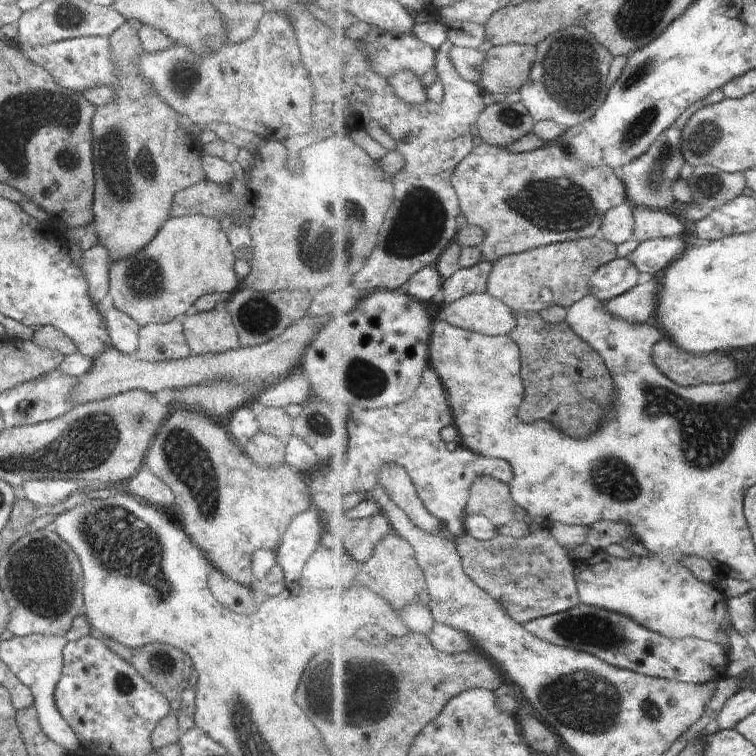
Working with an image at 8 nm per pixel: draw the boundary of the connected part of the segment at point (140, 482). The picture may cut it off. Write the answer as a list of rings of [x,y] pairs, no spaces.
[[[143,464],[139,471],[128,481],[127,488],[138,498],[146,500],[148,504],[160,506],[161,509],[164,509],[164,506],[172,506],[172,502],[174,502],[172,490],[164,482],[160,482],[150,472],[146,464]]]

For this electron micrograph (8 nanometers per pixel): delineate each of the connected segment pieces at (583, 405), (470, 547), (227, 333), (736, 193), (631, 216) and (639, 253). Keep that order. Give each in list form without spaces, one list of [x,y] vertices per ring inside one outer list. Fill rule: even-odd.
[[[518,312],[516,315],[518,326],[510,335],[522,351],[521,374],[526,387],[519,416],[525,423],[552,422],[574,438],[586,438],[609,417],[619,396],[615,377],[605,358],[568,321],[549,323],[540,313]]]
[[[534,522],[530,525],[531,535],[528,537],[509,537],[496,535],[492,540],[483,541],[475,536],[466,534],[456,539],[460,554],[463,555],[463,565],[476,581],[478,586],[487,590],[497,598],[506,608],[508,614],[522,624],[569,611],[581,603],[579,588],[575,578],[576,563],[569,563],[565,559],[565,548],[553,535],[552,528],[543,522]]]
[[[226,308],[182,318],[183,333],[194,354],[216,354],[238,349],[239,338]]]
[[[714,165],[695,167],[687,181],[693,193],[692,204],[713,211],[735,201],[748,188],[745,173],[729,173]]]
[[[622,203],[608,212],[603,222],[601,236],[613,243],[624,244],[635,236],[636,219],[634,206]]]
[[[679,237],[652,239],[640,243],[629,258],[639,266],[641,272],[652,274],[656,278],[662,276],[672,263],[680,260],[688,248],[690,244]]]

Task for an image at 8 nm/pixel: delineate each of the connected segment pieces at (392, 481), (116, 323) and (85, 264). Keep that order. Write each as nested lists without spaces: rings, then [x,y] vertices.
[[[390,462],[388,466],[384,466],[380,473],[380,485],[418,526],[434,534],[447,534],[444,522],[428,510],[426,503],[418,495],[412,475],[404,465]]]
[[[112,308],[103,314],[109,330],[110,340],[115,349],[136,358],[139,347],[139,330],[141,326],[127,314]]]
[[[98,243],[89,250],[84,251],[79,266],[84,269],[89,295],[96,304],[109,293],[109,270],[112,264],[109,250]]]

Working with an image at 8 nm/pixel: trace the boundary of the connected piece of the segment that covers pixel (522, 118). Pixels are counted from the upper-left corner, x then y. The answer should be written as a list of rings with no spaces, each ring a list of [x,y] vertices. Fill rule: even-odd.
[[[502,101],[488,105],[480,115],[478,128],[484,143],[508,148],[527,134],[535,132],[537,120],[524,101]]]

